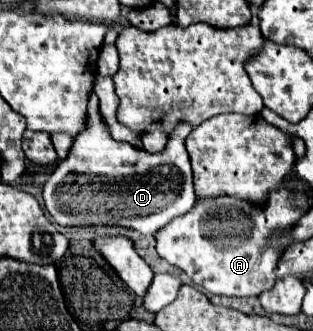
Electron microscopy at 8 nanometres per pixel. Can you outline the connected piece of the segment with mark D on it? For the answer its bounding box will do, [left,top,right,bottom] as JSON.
[43,92,195,234]

